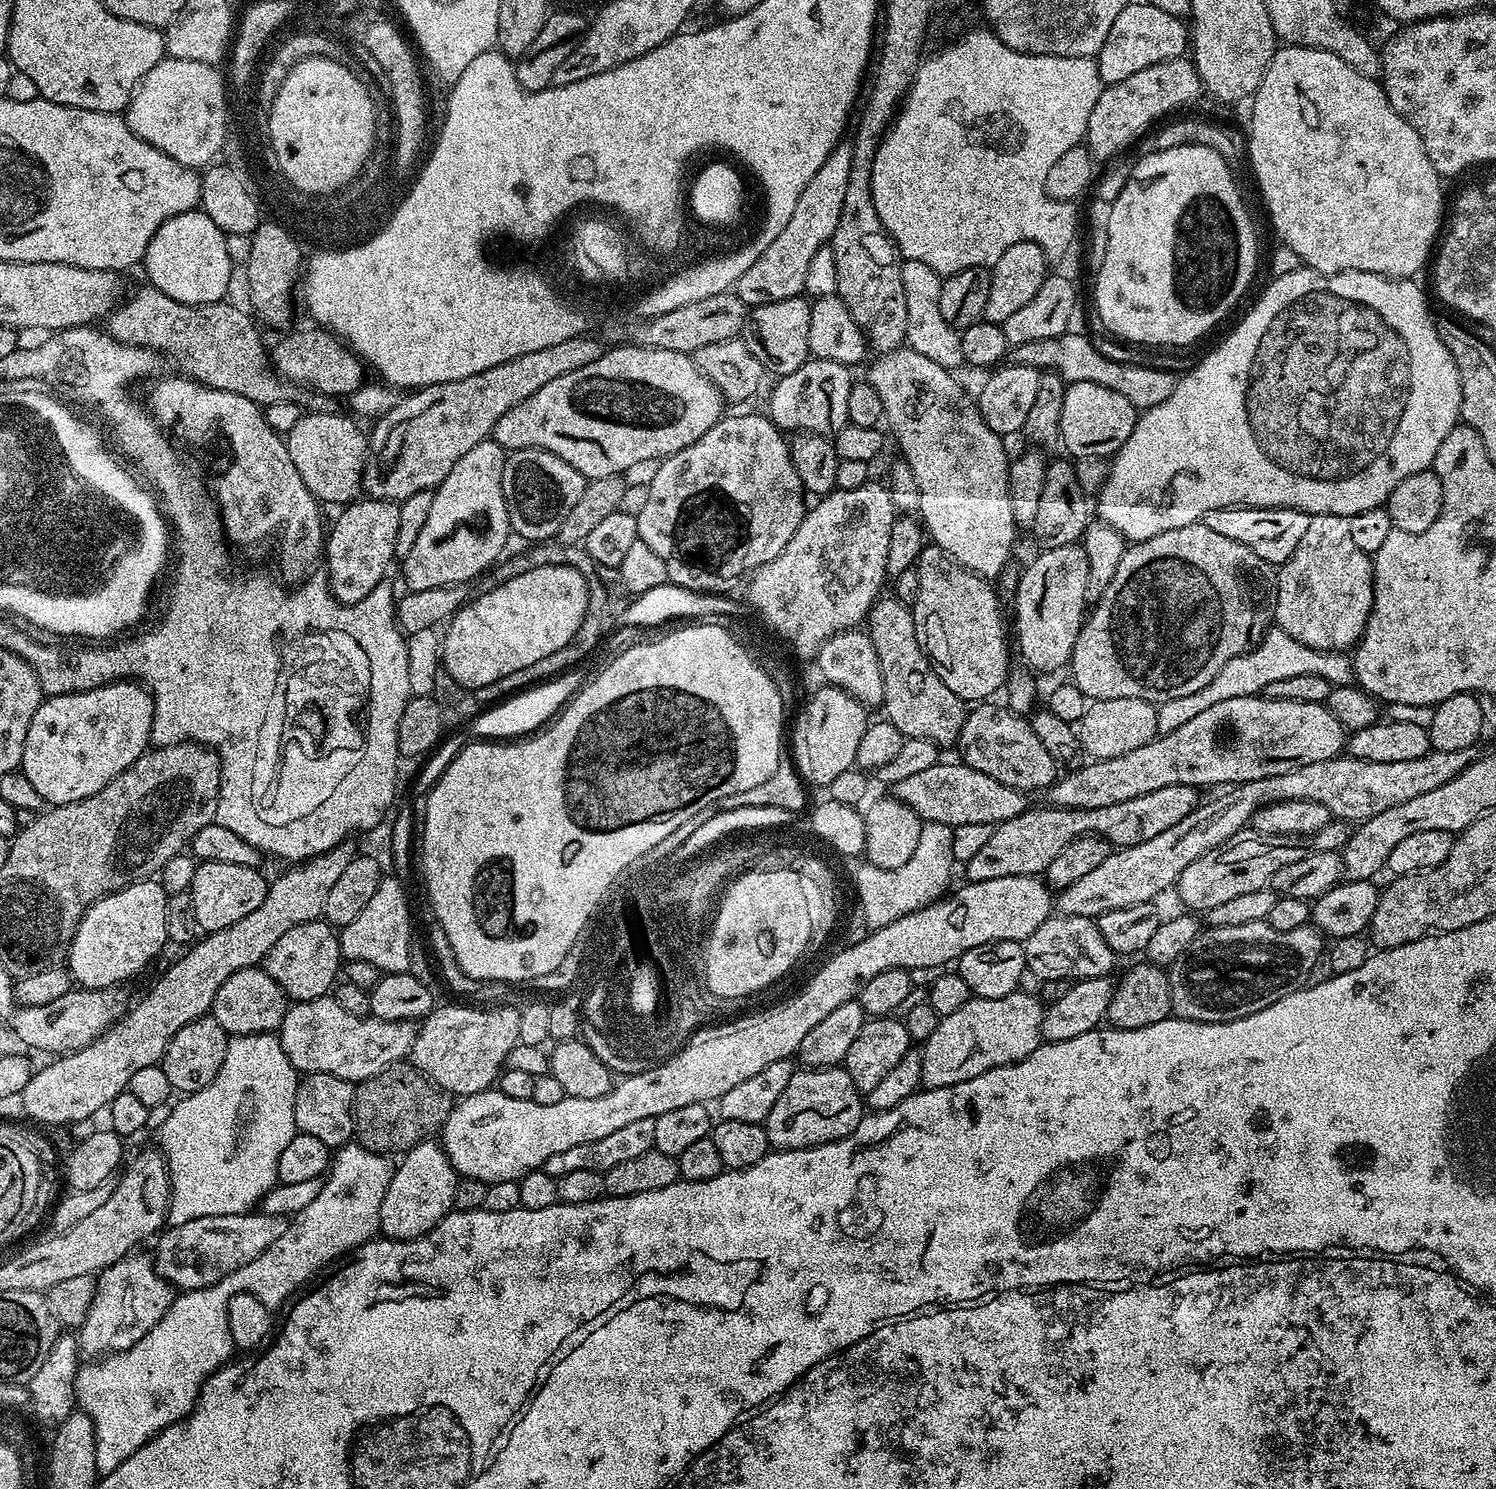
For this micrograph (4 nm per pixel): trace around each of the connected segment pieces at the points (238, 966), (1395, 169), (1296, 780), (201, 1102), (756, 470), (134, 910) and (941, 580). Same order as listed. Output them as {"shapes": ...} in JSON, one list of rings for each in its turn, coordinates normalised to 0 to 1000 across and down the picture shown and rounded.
{"shapes":[[[[235,563],[229,564],[215,575],[191,582],[193,584],[180,593],[178,603],[175,603],[172,611],[164,614],[164,617],[156,619],[156,622],[151,622],[151,625],[140,626],[132,631],[70,695],[55,705],[38,709],[35,711],[37,713],[30,717],[25,717],[12,737],[13,741],[16,741],[17,748],[25,752],[21,754],[29,756],[28,755],[51,755],[60,752],[66,744],[72,745],[79,735],[84,733],[92,719],[109,713],[114,697],[116,697],[122,689],[127,689],[127,686],[141,680],[143,668],[146,668],[146,662],[148,662],[154,654],[176,648],[180,635],[183,635],[191,625],[216,616],[218,602],[223,592],[226,592],[229,584],[231,584],[239,574],[237,565]]],[[[856,31],[849,39],[849,44],[846,44],[846,50],[841,58],[840,64],[836,65],[836,70],[837,81],[834,83],[833,105],[837,107],[837,116],[840,118],[840,124],[845,131],[845,137],[848,139],[848,145],[850,147],[854,157],[858,161],[858,166],[862,167],[864,173],[870,178],[876,179],[885,185],[891,185],[893,183],[918,183],[922,185],[944,187],[954,175],[955,177],[959,165],[964,156],[963,147],[965,145],[966,147],[967,145],[965,126],[963,124],[964,119],[957,111],[957,107],[953,103],[953,98],[949,92],[948,87],[945,87],[943,81],[940,81],[928,71],[927,63],[919,53],[911,52],[886,33]]],[[[986,502],[977,504],[956,504],[951,509],[943,512],[913,512],[900,506],[896,506],[886,512],[876,512],[876,514],[868,514],[860,520],[844,522],[838,525],[826,527],[822,535],[816,537],[803,539],[795,547],[790,549],[787,555],[782,555],[777,560],[769,563],[769,565],[761,565],[761,568],[746,570],[729,587],[721,590],[705,602],[705,607],[711,615],[734,617],[742,611],[750,611],[753,608],[769,607],[775,599],[783,597],[788,591],[790,584],[795,582],[805,572],[819,567],[825,559],[834,557],[838,546],[846,540],[858,537],[875,537],[886,541],[891,549],[898,552],[911,552],[929,544],[929,541],[937,541],[948,533],[954,533],[961,528],[969,525],[988,507]]],[[[184,693],[162,694],[153,698],[151,702],[151,711],[148,711],[148,716],[146,718],[146,721],[143,721],[143,727],[140,727],[140,729],[135,729],[135,732],[125,734],[120,737],[118,742],[116,741],[112,745],[112,746],[113,745],[112,750],[108,754],[107,761],[104,763],[105,767],[107,768],[106,773],[112,781],[112,793],[115,795],[115,805],[111,817],[113,823],[122,823],[122,821],[127,821],[130,818],[140,818],[145,815],[162,815],[169,813],[173,809],[174,805],[186,794],[184,792],[186,778],[189,778],[189,772],[191,772],[191,770],[194,770],[194,764],[197,764],[199,762],[197,754],[197,737],[201,727],[201,723],[194,713],[194,711],[191,711],[191,708],[189,705],[189,700]]],[[[497,277],[495,279],[485,279],[479,285],[475,286],[475,289],[472,289],[472,291],[469,291],[469,294],[467,294],[461,300],[453,302],[449,306],[445,306],[443,309],[441,310],[439,314],[441,315],[436,318],[436,322],[432,323],[434,332],[432,334],[432,340],[429,343],[429,345],[426,345],[424,348],[426,351],[427,363],[432,364],[432,367],[434,367],[434,369],[437,369],[437,372],[440,372],[440,375],[443,375],[443,377],[445,377],[445,385],[449,392],[463,397],[481,398],[484,396],[481,395],[491,392],[494,387],[499,388],[512,377],[520,375],[520,372],[523,372],[523,369],[525,369],[525,364],[528,364],[528,361],[531,361],[531,356],[533,356],[537,347],[539,331],[533,321],[533,316],[531,316],[527,296],[523,296],[521,293],[523,293],[522,288],[519,287],[513,279],[507,279],[505,277]]],[[[104,590],[93,591],[92,594],[84,595],[73,602],[69,602],[61,607],[51,622],[48,635],[44,643],[44,649],[50,660],[56,665],[77,664],[82,662],[82,658],[91,655],[113,633],[111,627],[111,606],[113,601]]],[[[624,365],[616,369],[612,382],[614,402],[608,407],[611,423],[619,442],[623,445],[624,453],[627,453],[627,455],[630,455],[630,458],[645,471],[658,471],[665,468],[663,467],[672,461],[675,453],[675,424],[671,422],[666,396],[663,396],[658,388],[648,384],[640,376],[636,376]]]]}

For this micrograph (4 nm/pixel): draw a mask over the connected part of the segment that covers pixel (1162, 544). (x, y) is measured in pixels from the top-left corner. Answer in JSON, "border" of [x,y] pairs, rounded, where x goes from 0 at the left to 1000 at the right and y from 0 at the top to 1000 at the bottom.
{"border":[[[803,351],[795,353],[787,353],[787,356],[779,356],[779,359],[771,359],[771,361],[761,363],[752,367],[745,389],[743,390],[742,394],[739,394],[737,402],[729,406],[725,420],[722,421],[715,444],[715,449],[717,449],[715,457],[730,471],[742,469],[763,469],[771,471],[782,469],[793,469],[793,466],[798,466],[798,463],[803,463],[803,461],[806,461],[806,458],[809,458],[809,455],[811,455],[811,453],[814,453],[814,450],[817,450],[817,447],[820,447],[822,442],[828,442],[831,438],[842,433],[851,416],[852,390],[849,386],[848,379],[846,379],[844,375],[841,375],[838,369],[830,367],[830,364],[824,364],[822,361],[813,358],[812,356],[809,356],[809,353]]]}

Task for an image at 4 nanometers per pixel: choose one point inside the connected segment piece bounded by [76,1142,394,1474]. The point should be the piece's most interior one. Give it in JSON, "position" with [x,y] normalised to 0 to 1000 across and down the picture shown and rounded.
{"position":[87,938]}

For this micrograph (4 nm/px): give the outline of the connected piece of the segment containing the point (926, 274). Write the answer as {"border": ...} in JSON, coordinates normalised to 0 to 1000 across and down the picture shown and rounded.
{"border":[[[604,175],[602,177],[603,195],[606,197],[606,224],[606,233],[610,234],[614,238],[622,240],[622,243],[627,243],[627,246],[639,248],[644,244],[643,240],[643,230],[642,223],[630,214],[630,206],[627,206],[627,200],[630,200],[631,189],[626,183],[622,181],[619,176]]]}

